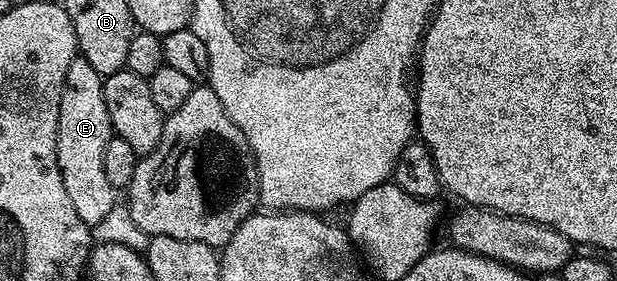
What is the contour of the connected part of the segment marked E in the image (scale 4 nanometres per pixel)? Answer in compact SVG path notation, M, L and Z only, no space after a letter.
M81 57L69 61L69 73L65 73L65 85L61 93L59 106L59 136L57 137L57 161L61 169L61 181L65 181L65 193L69 193L69 201L73 201L73 209L77 209L77 217L85 221L90 228L95 228L99 221L108 216L109 211L117 204L117 188L109 185L105 178L105 144L111 140L111 118L109 109L105 109L105 89L103 88L104 76L89 65Z

